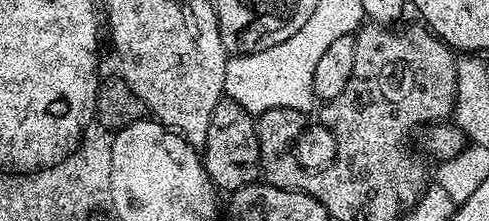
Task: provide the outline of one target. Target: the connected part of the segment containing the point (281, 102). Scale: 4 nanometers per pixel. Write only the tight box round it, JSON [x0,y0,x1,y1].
[224,26,320,114]

